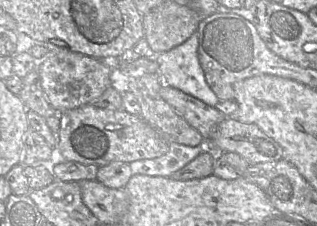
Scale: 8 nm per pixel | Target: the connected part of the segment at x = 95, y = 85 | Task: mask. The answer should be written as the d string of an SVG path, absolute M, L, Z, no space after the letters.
M49 44L47 49L49 52L38 61L38 73L43 91L54 112L61 113L90 104L112 87L110 61L92 58L53 44Z

